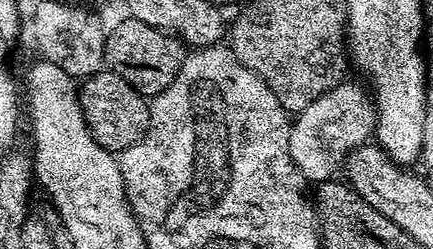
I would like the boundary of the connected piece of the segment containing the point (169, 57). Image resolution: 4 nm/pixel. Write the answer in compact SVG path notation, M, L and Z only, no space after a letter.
M129 16L128 21L120 21L116 26L107 30L105 39L104 65L109 70L118 75L122 75L122 79L126 79L126 83L130 83L130 87L134 87L134 91L138 91L145 99L157 97L159 93L164 91L166 87L174 81L174 75L178 75L178 71L182 67L186 56L186 46L175 32L159 29L150 23L144 23L137 17Z

